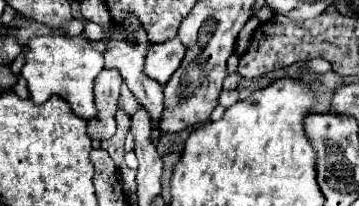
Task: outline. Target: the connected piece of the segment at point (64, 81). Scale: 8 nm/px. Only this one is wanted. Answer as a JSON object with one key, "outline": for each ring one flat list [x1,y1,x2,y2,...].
{"outline":[[45,35,27,41,27,55,21,75,27,79,29,95,39,105,45,103,51,95,63,97,73,113,85,121,97,117,97,105,93,97,93,79,103,69,103,55,87,45,83,37,61,37,61,35]]}

